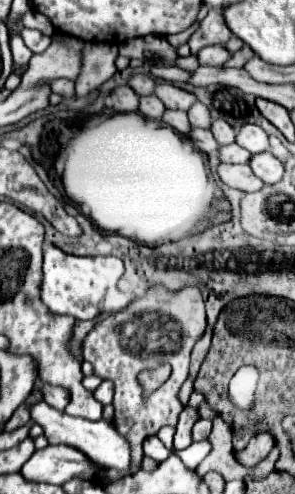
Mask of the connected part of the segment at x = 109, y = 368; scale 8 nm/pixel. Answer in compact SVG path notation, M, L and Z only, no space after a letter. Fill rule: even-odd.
M162 285L150 287L144 297L132 301L126 309L102 319L82 341L84 361L94 363L94 373L104 375L116 387L112 405L113 424L126 441L130 441L130 457L134 465L142 463L142 443L146 437L156 435L164 425L176 425L178 413L182 413L182 403L178 401L178 391L188 379L190 351L194 343L204 335L206 313L200 289L186 287L180 291L170 291ZM160 363L170 363L170 379L154 391L148 399L142 397L142 387L138 383L138 373L142 369L154 369Z

